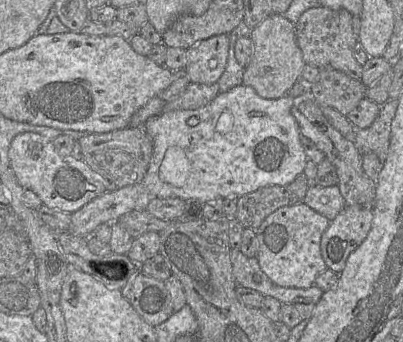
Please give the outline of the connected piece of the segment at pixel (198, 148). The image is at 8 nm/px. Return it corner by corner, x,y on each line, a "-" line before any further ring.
246,85
219,93
210,103
194,110
173,110
150,117
142,128
153,144
152,159
144,179
135,185
106,191
71,214
68,232
88,238
98,226
118,221
134,210
141,194
153,198
180,198
202,203
218,198
240,197
270,185
287,185
303,173
307,157
300,143
299,126
291,113
293,97
266,99

